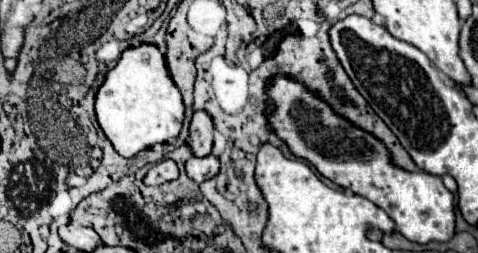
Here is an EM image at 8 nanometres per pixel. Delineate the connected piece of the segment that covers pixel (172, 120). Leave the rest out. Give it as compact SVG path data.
M141 44L139 48L127 48L123 52L121 60L107 74L97 92L95 114L113 148L125 158L133 158L157 142L167 142L179 136L185 118L185 104L169 76L165 56L159 48L153 44Z

